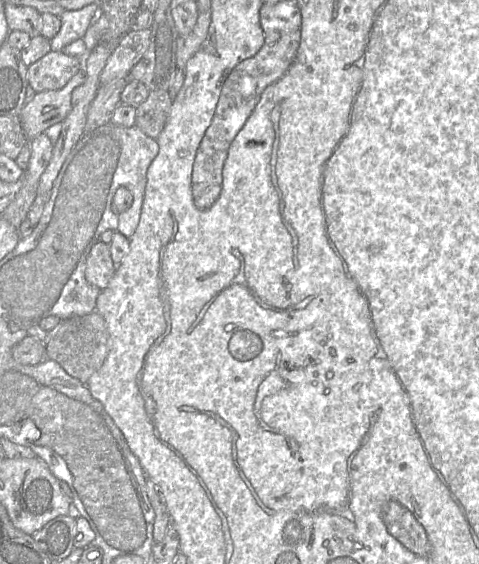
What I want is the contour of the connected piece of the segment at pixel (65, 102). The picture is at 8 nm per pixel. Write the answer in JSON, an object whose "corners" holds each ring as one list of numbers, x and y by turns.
{"corners":[[80,68,63,88,36,92,33,99,25,103,19,119,28,141,67,117,71,110,72,92,85,82,86,77,86,71]]}

